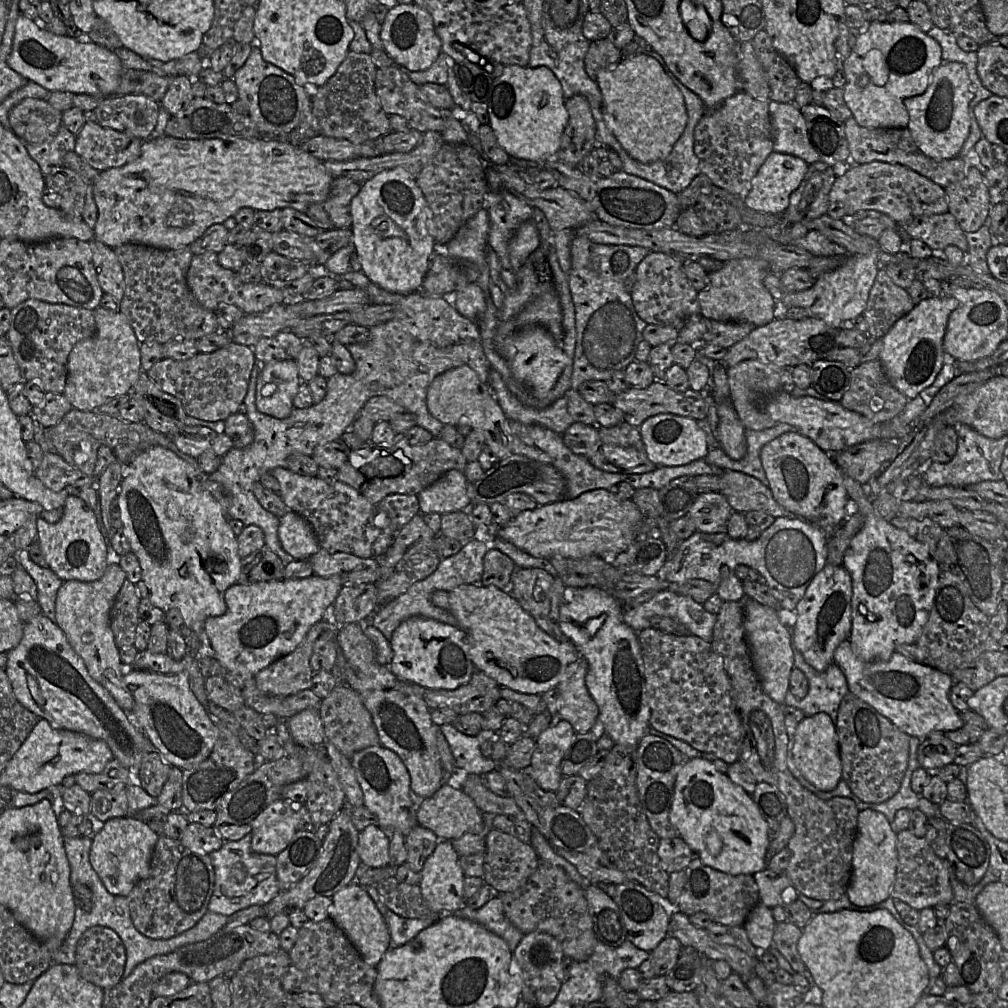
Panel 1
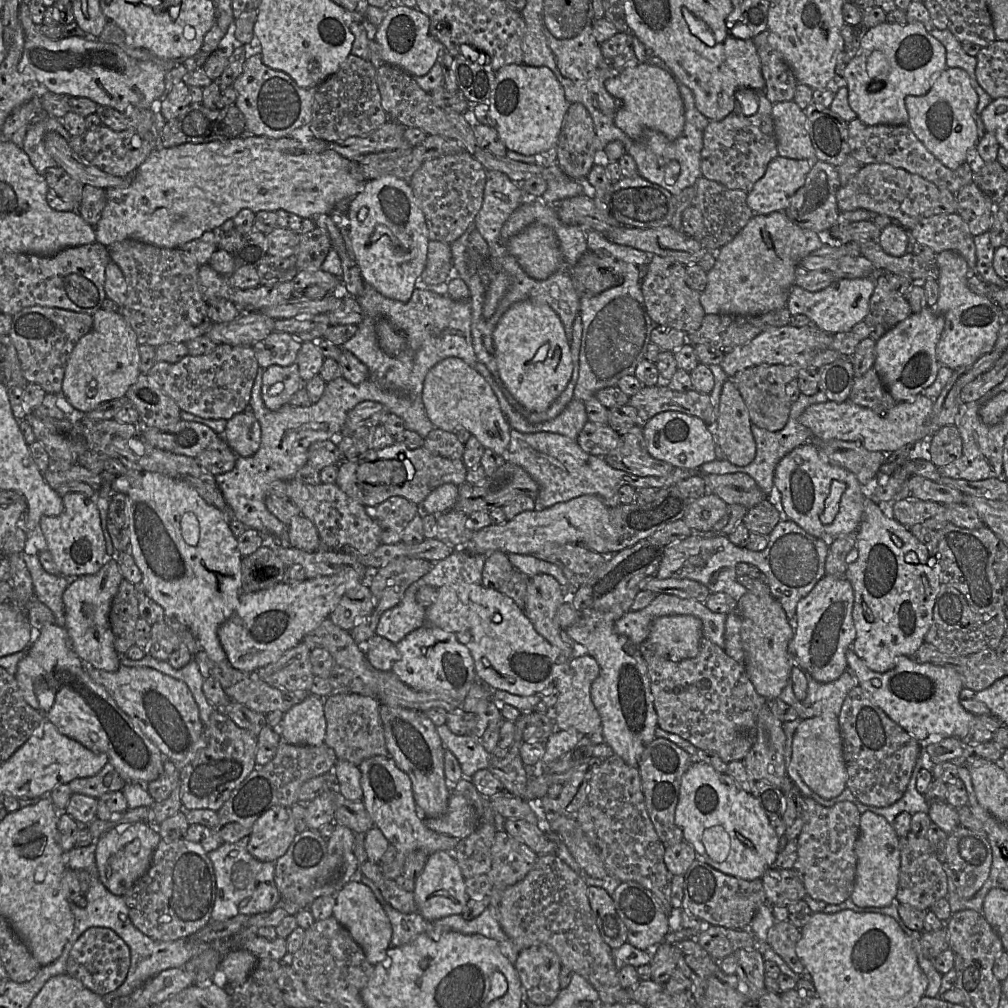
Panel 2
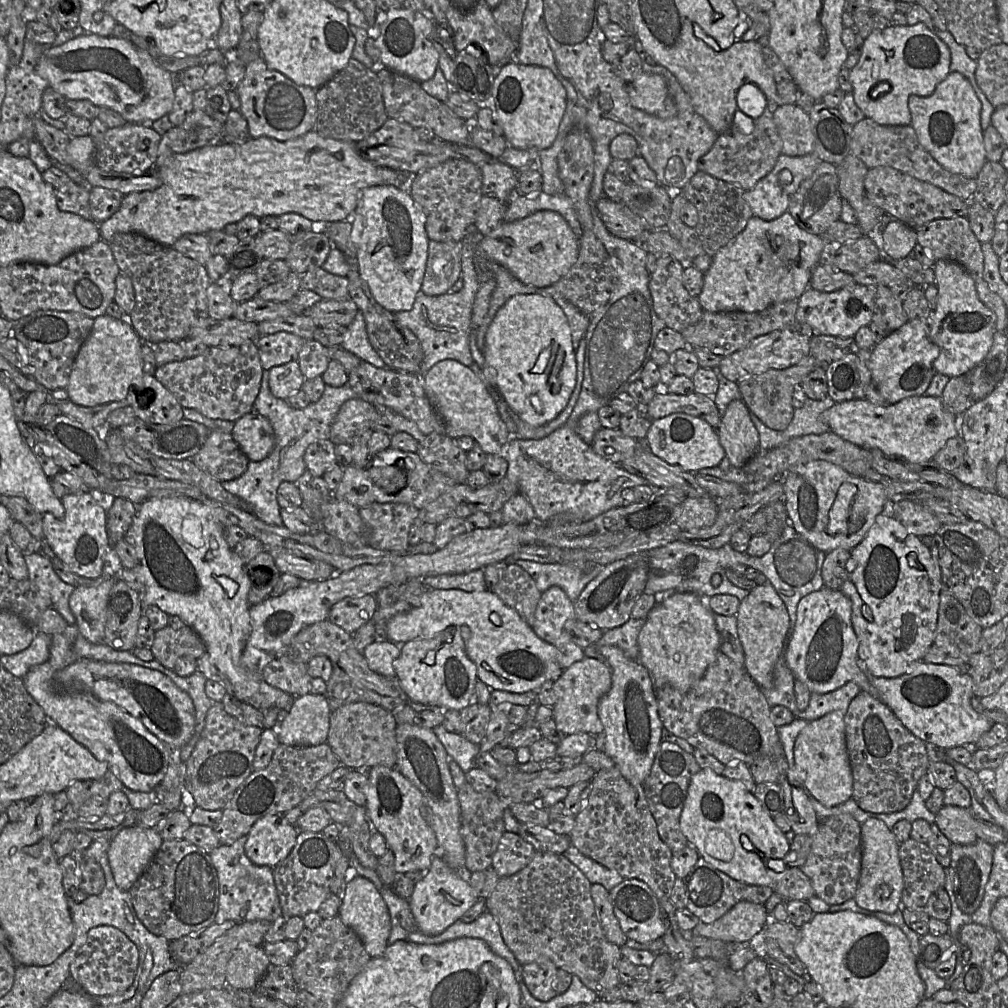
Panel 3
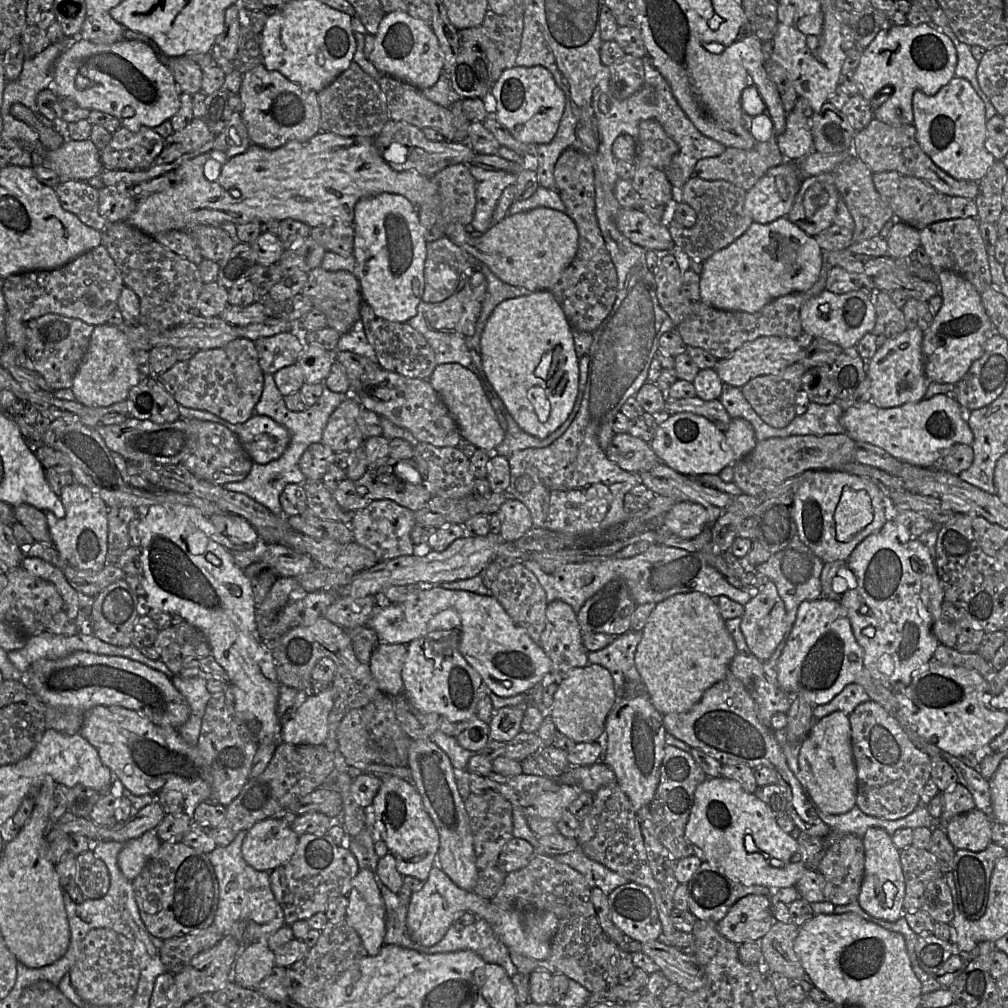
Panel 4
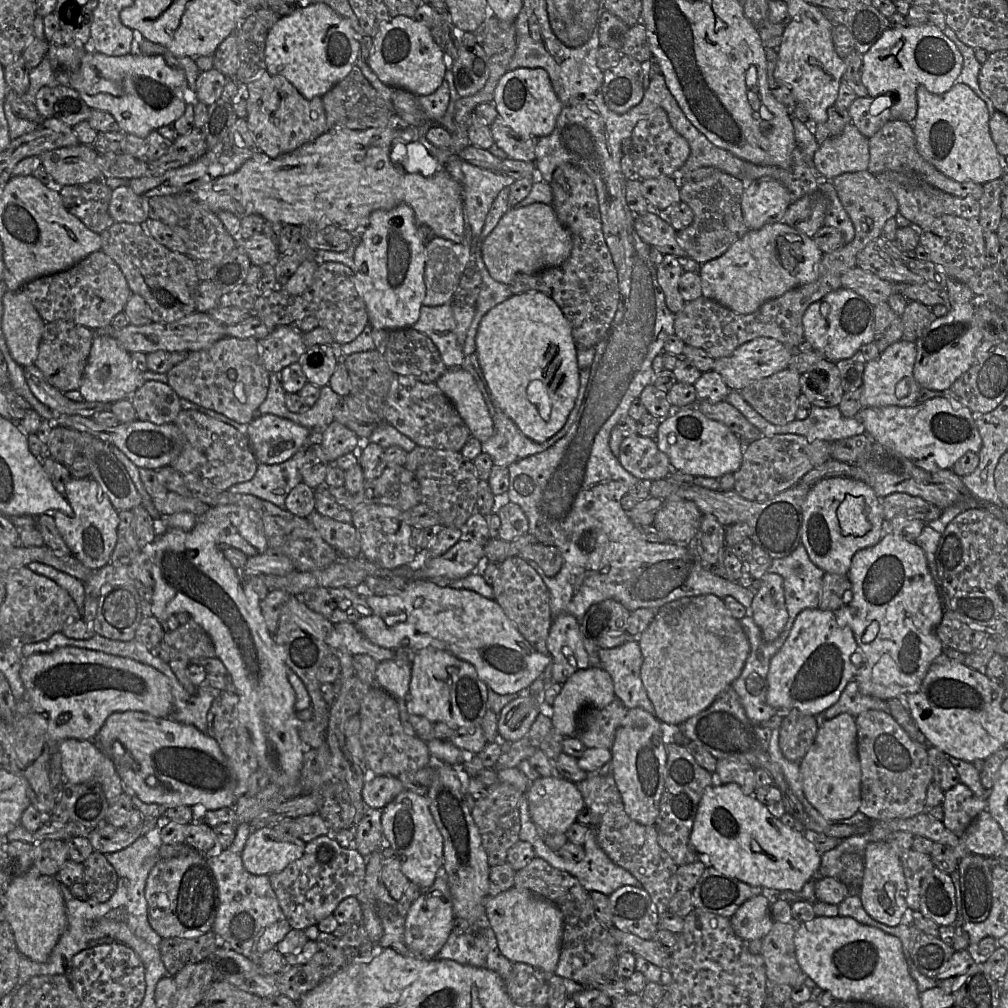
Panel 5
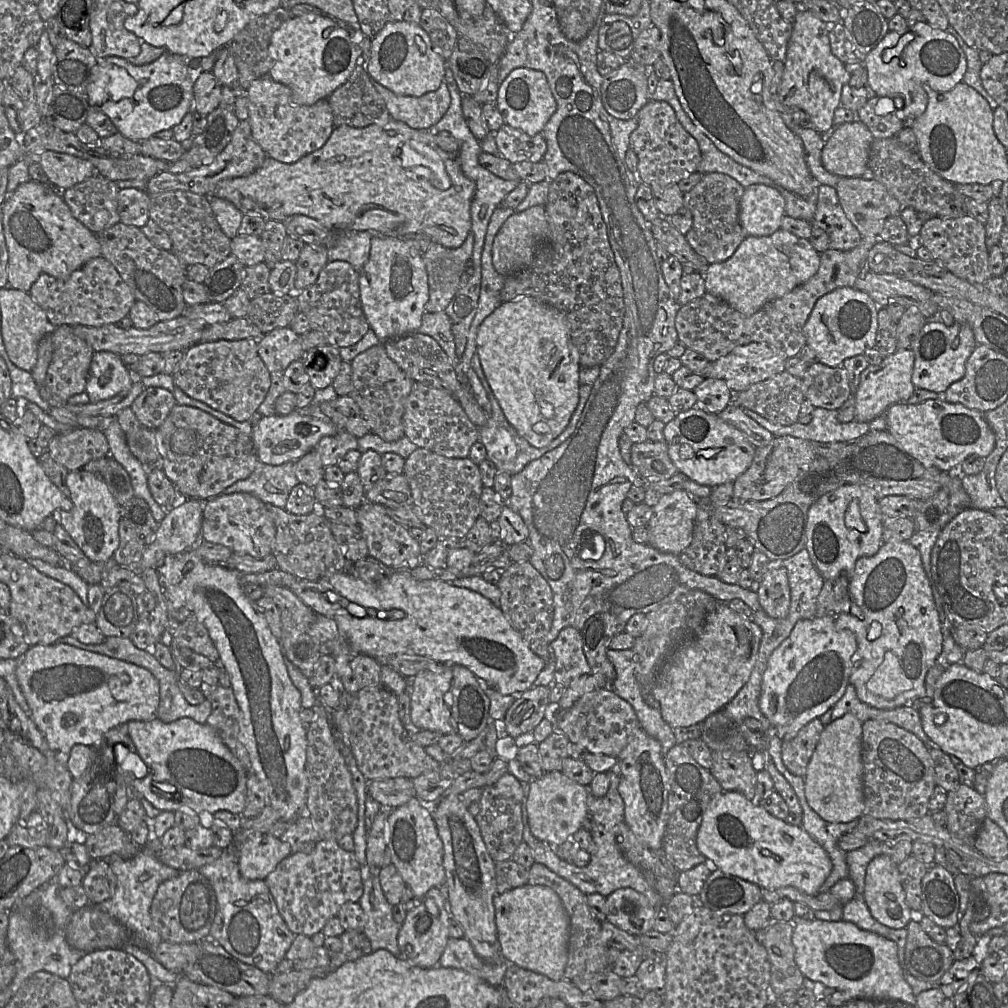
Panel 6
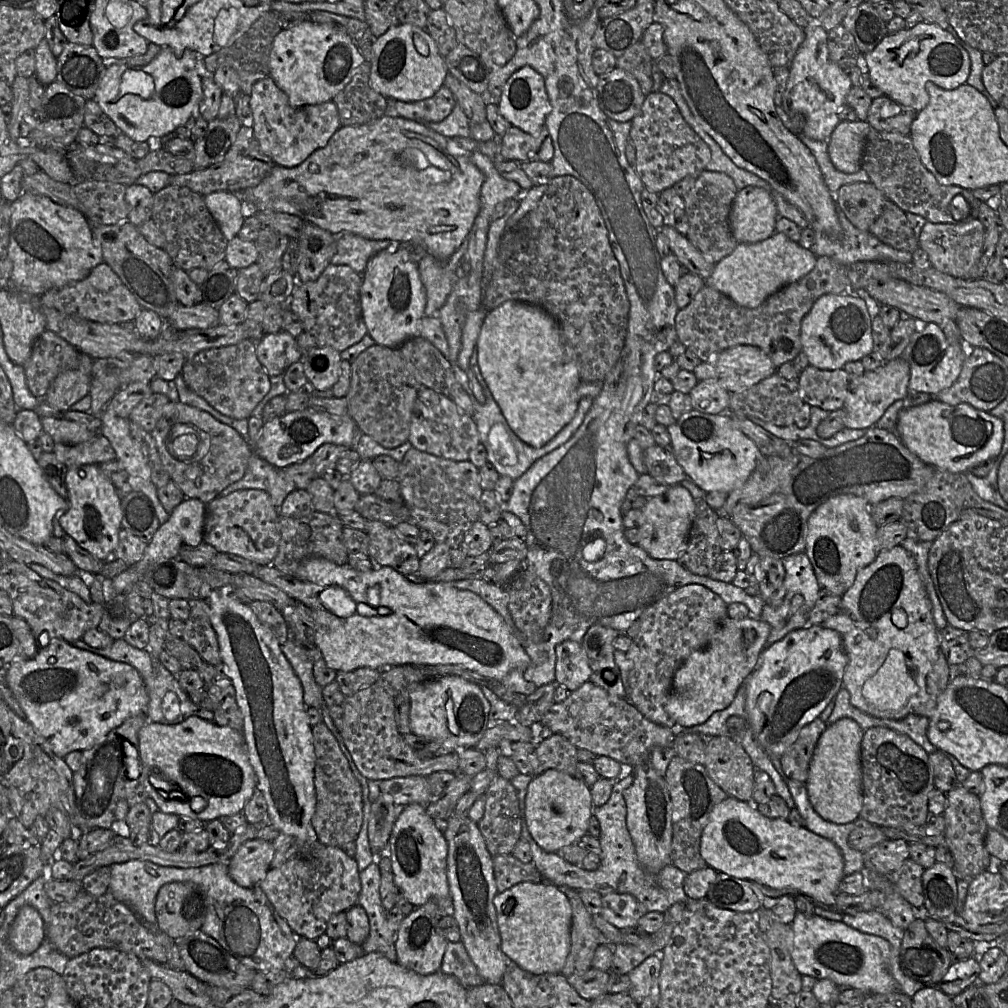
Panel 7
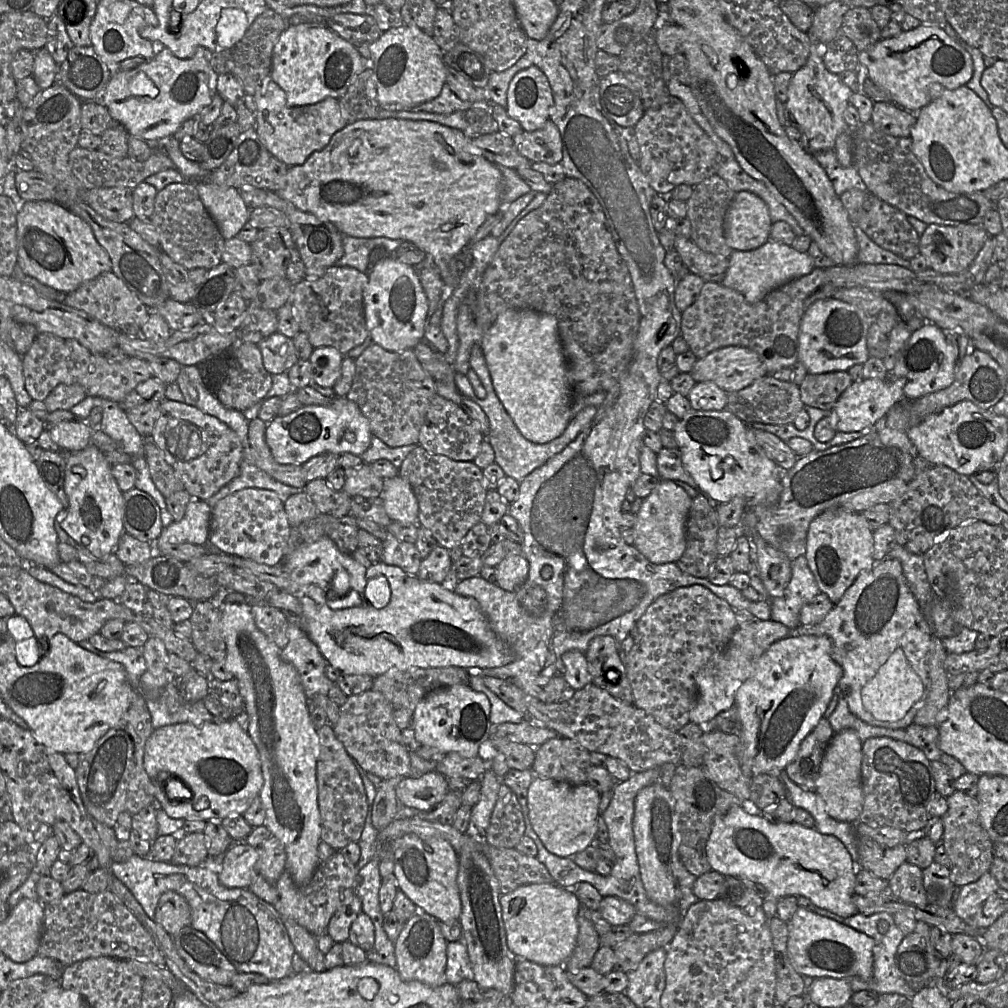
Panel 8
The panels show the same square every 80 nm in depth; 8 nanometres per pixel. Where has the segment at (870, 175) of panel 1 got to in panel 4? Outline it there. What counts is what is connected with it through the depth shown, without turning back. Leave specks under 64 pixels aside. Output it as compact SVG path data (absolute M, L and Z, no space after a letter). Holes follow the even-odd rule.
M897 171L875 172L872 178L875 189L893 213L901 221L918 230L936 221L968 217L977 218L978 209L974 199L943 194L921 179L906 176Z

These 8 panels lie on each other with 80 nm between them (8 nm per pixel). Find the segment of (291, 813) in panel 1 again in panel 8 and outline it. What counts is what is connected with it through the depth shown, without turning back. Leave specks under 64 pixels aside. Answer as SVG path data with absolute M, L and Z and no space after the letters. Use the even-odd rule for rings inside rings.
M234 842L224 853L219 883L226 888L248 888L256 877L258 859L258 848L245 842Z

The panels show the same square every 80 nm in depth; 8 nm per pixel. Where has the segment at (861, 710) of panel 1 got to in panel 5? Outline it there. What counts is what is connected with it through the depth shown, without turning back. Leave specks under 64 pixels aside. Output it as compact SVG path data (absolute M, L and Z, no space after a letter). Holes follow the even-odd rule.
M867 710L855 718L861 765L859 811L872 820L907 819L926 812L926 793L933 781L928 746L910 738L887 712Z

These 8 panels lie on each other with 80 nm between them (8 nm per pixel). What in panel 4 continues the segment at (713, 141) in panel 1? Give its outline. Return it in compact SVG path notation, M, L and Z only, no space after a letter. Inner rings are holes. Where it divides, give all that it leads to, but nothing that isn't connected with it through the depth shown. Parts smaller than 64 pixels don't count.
M772 125L772 135L769 137L768 140L766 141L757 141L756 144L754 145L753 148L751 149L739 149L739 148L733 148L733 147L726 147L726 149L724 150L724 152L719 155L719 156L716 156L716 157L710 157L710 158L704 158L704 159L701 159L699 160L695 167L694 167L694 173L692 176L696 176L696 177L699 177L699 178L702 178L704 180L726 180L728 182L731 182L733 184L735 184L736 186L744 189L745 191L748 191L750 188L752 188L756 182L770 169L770 168L773 168L775 166L778 166L780 165L782 162L784 162L786 159L784 158L784 156L782 155L782 153L780 152L779 150L779 147L778 147L778 144L777 144L777 136L775 136L775 134L773 134L773 125Z

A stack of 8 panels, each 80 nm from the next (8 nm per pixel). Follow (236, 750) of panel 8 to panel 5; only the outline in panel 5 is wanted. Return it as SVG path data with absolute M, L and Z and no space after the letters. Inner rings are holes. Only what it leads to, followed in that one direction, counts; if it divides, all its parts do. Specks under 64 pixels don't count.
M139 711L115 712L93 741L112 759L123 786L144 803L190 808L200 804L207 810L234 808L236 804L235 773L218 743L193 725Z

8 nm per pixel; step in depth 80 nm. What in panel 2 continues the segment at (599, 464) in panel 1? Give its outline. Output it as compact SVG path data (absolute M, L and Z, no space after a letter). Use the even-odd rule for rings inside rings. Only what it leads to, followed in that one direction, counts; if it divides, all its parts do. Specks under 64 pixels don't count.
M640 426L620 435L617 447L603 458L612 468L638 477L667 476L676 469L649 454Z

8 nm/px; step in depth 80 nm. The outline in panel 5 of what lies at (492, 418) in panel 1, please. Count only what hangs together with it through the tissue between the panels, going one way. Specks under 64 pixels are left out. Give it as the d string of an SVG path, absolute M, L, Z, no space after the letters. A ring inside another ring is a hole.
M450 368L435 383L452 401L471 436L485 442L494 434L493 419L472 375L463 368Z

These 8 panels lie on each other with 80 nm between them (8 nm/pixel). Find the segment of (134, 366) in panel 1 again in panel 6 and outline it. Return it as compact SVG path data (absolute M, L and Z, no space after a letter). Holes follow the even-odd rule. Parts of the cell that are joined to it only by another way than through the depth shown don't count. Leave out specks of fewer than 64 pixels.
M95 351L90 365L85 392L88 394L91 403L97 403L102 400L108 400L119 394L121 391L128 389L132 385L135 379L141 379L141 378L135 377L125 367L120 355L109 351Z

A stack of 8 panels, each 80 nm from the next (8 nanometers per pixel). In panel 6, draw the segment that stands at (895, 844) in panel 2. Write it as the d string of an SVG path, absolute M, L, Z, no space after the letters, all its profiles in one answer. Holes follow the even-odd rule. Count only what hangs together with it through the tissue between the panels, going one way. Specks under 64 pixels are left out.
M887 855L874 857L866 870L864 900L871 915L893 929L906 928L911 908L906 903L898 865Z

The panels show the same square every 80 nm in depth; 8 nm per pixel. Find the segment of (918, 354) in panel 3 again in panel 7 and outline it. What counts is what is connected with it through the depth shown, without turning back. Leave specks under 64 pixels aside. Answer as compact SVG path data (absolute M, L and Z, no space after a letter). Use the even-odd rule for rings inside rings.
M903 358L885 361L882 367L850 381L844 404L845 428L869 429L876 425L885 411L896 401L904 399L909 393L910 366Z

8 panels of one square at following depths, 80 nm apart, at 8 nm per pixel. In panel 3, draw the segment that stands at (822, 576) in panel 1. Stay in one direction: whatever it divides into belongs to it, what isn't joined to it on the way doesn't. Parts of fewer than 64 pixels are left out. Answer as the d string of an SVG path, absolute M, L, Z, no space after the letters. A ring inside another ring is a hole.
M823 587L802 597L797 606L796 622L785 647L784 658L795 679L805 684L810 693L832 692L847 682L856 683L862 691L880 699L878 691L871 685L858 665L858 640L851 622L852 603L841 591Z

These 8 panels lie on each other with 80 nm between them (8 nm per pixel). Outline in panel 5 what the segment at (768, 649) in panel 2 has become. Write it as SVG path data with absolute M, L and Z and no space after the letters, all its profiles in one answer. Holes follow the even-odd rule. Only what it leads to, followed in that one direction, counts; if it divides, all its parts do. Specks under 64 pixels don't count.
M767 572L761 580L761 587L752 600L748 614L760 628L762 638L770 642L783 631L788 620L788 611L783 578L779 574Z

